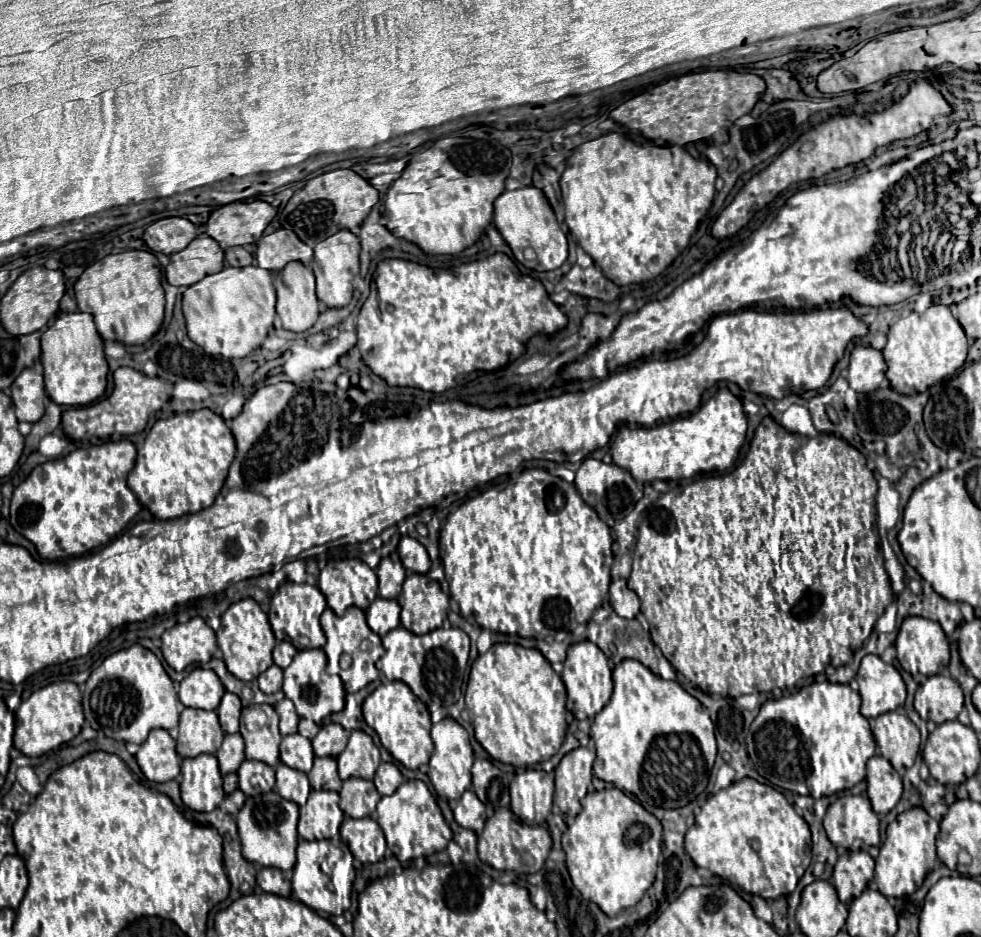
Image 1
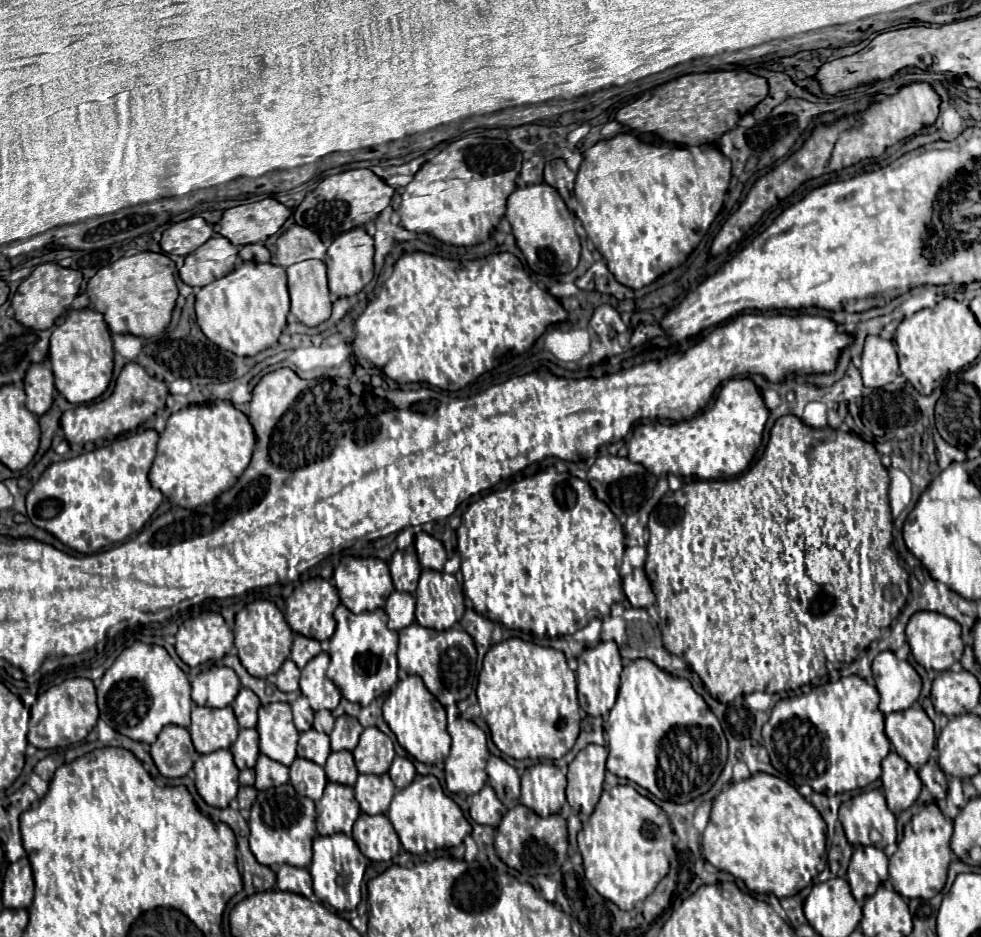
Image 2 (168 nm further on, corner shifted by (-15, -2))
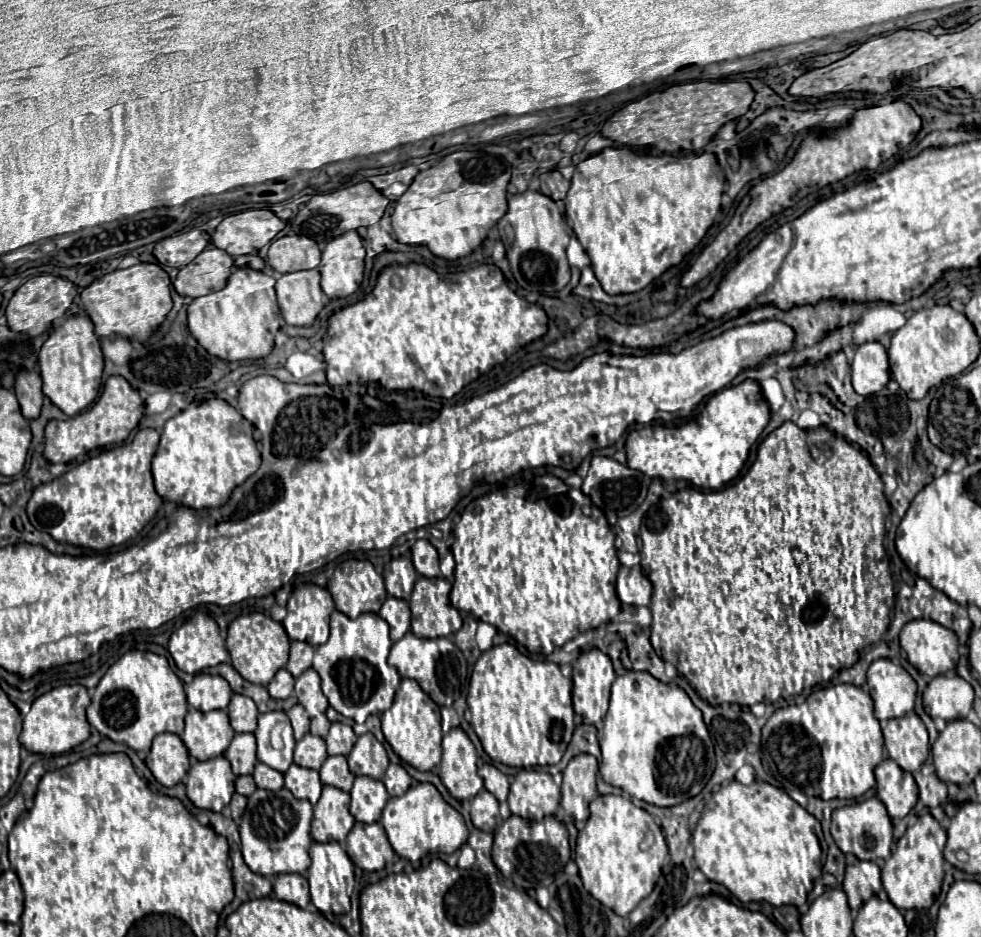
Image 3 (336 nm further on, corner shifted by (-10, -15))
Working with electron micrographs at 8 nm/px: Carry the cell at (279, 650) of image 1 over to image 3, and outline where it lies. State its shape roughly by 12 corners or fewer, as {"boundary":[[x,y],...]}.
{"boundary":[[291,641],[287,671],[299,677],[311,667],[315,649],[309,643]]}

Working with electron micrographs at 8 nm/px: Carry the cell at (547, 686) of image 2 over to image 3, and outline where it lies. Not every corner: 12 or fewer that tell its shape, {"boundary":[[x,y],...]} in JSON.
{"boundary":[[505,643],[481,653],[467,705],[485,753],[557,765],[571,679]]}

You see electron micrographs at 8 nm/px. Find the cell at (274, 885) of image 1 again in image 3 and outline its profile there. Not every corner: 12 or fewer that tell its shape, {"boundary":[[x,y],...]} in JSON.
{"boundary":[[277,875],[277,899],[301,909],[309,905],[309,885],[303,875]]}

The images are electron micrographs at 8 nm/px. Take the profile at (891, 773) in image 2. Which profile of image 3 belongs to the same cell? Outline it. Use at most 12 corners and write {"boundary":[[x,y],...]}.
{"boundary":[[893,759],[875,767],[877,797],[903,819],[919,797]]}

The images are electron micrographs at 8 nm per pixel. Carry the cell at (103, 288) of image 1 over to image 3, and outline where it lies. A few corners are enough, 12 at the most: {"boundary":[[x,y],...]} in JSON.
{"boundary":[[139,263],[79,305],[99,337],[145,343],[173,307],[169,275]]}

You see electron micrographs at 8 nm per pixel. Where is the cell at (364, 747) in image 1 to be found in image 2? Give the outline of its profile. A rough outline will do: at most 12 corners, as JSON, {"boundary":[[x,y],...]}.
{"boundary":[[370,726],[354,760],[360,774],[384,774],[396,755],[392,740]]}

